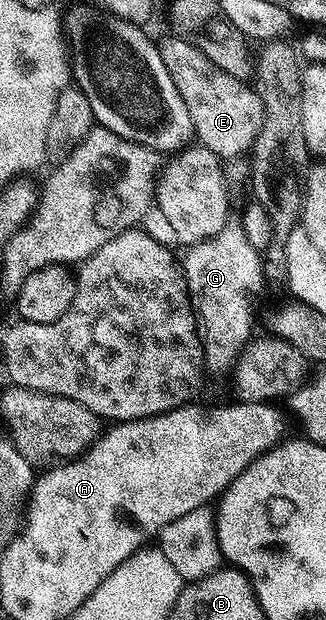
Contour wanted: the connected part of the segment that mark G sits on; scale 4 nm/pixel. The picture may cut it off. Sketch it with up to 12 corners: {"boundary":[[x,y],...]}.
{"boundary":[[241,225],[183,255],[205,366],[228,372],[254,334],[263,255]]}

